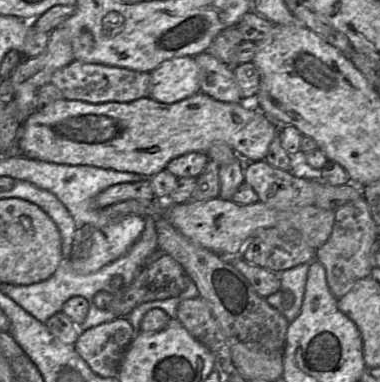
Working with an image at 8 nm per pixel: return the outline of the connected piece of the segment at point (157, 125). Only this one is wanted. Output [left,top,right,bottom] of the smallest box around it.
[16,91,279,178]

